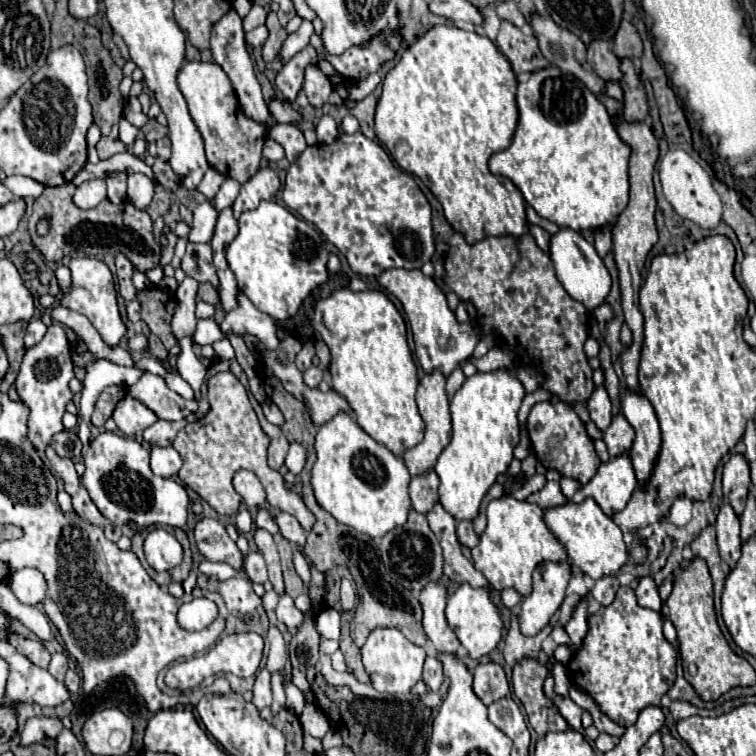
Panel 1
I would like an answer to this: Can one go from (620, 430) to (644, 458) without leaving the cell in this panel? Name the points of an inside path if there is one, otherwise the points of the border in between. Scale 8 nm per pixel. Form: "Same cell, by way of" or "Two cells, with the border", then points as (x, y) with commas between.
Two cells, with the border (621, 413), (626, 417), (626, 420), (628, 420), (628, 422), (632, 425), (632, 428), (635, 430), (635, 440), (632, 448), (630, 448), (629, 454)

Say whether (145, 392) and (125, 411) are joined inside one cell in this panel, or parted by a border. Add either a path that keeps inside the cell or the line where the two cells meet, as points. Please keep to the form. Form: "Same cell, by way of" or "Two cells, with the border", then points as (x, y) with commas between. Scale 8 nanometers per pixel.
Two cells, with the border (127, 393), (132, 398), (136, 398), (136, 400), (145, 404), (159, 419)

